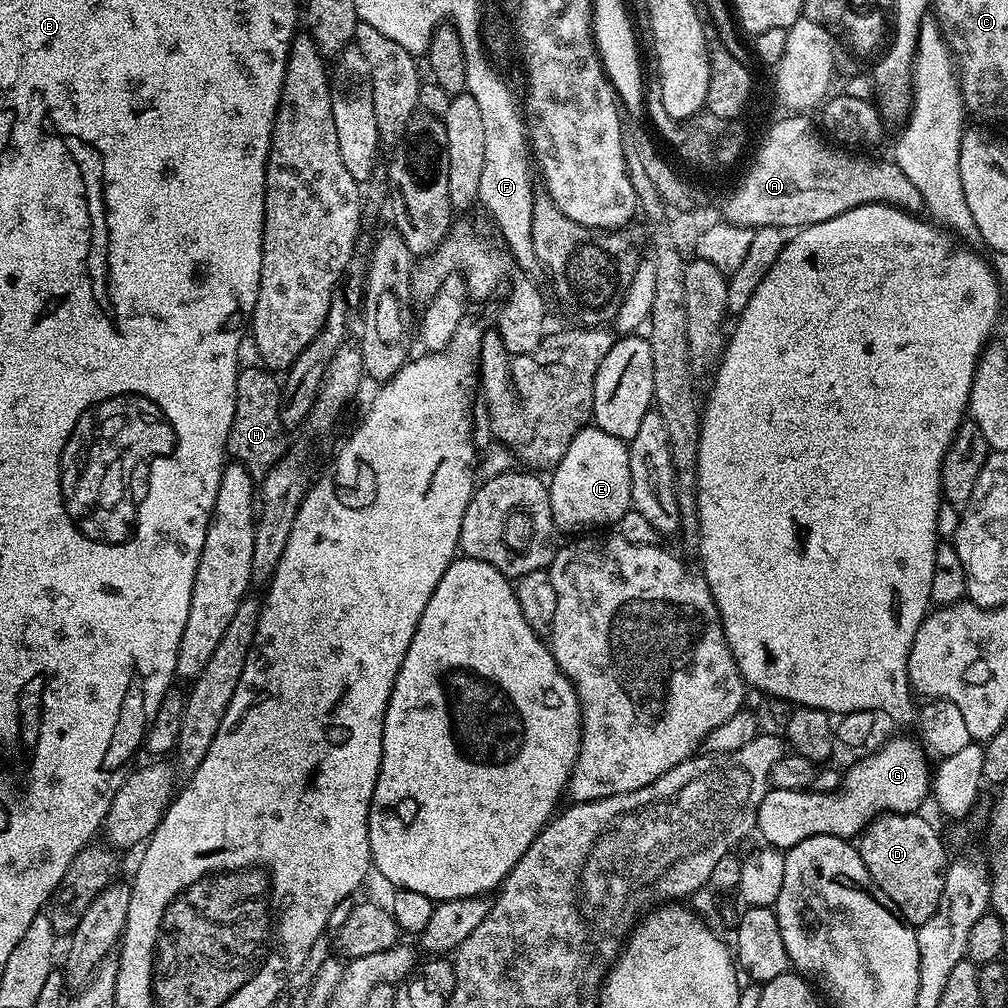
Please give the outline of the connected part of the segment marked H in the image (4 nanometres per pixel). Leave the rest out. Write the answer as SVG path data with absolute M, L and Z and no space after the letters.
M263 366L241 367L236 373L236 405L234 422L230 426L227 451L232 452L237 461L243 464L253 477L263 477L286 455L284 436L286 429L280 421L280 393L282 384L275 380L273 373Z

